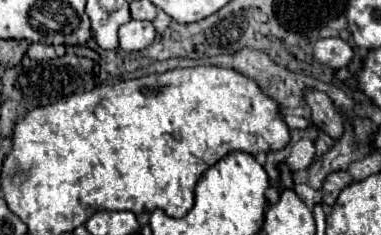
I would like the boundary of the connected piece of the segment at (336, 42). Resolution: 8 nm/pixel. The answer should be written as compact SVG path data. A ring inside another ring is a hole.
M339 37L321 38L313 44L313 60L331 66L333 70L347 66L351 56L353 56L351 46Z

